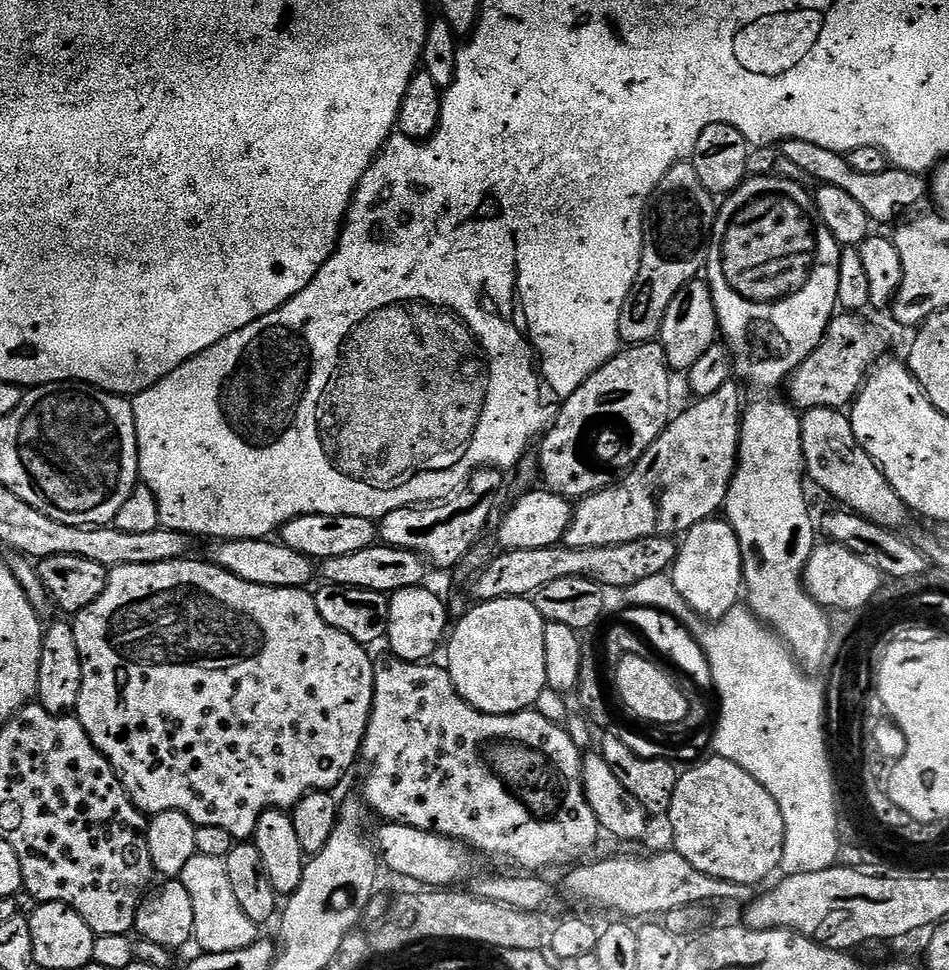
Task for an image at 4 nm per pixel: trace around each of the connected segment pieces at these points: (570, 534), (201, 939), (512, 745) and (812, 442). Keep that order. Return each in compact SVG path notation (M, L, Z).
M735 383L723 384L714 394L701 396L684 413L673 415L662 434L642 454L633 468L600 492L592 492L575 505L572 520L564 531L565 548L605 548L638 542L642 538L685 534L703 520L713 519L723 509L732 475L736 473L740 446L742 403Z
M197 855L186 862L178 878L182 886L190 893L190 902L194 902L194 944L200 952L225 952L242 950L258 939L258 926L238 906L234 890L230 887L230 874L226 874L224 861L218 858L206 858Z
M387 658L375 665L374 674L374 698L372 699L372 713L366 726L364 745L360 747L360 760L368 769L364 772L364 793L362 799L373 813L381 817L381 821L389 824L409 824L418 830L436 832L440 836L448 836L451 840L467 842L469 845L484 843L479 855L489 856L496 864L509 864L509 869L523 870L528 874L536 874L540 868L548 868L551 864L571 865L585 859L588 848L596 844L596 839L602 836L602 829L598 818L594 818L594 812L588 805L588 796L584 792L584 769L582 767L582 752L571 741L570 734L559 723L548 721L542 714L535 710L515 712L509 716L487 716L477 708L471 708L458 694L458 690L452 685L452 676L447 667L436 665L436 662L421 662L409 664L395 658Z
M809 408L800 416L800 437L802 438L802 450L804 451L804 470L809 481L812 480L828 496L837 500L837 505L843 506L847 511L855 512L863 520L874 522L883 528L893 530L904 530L908 524L910 510L898 498L894 486L882 474L882 470L862 450L858 438L854 438L852 421L839 408Z

